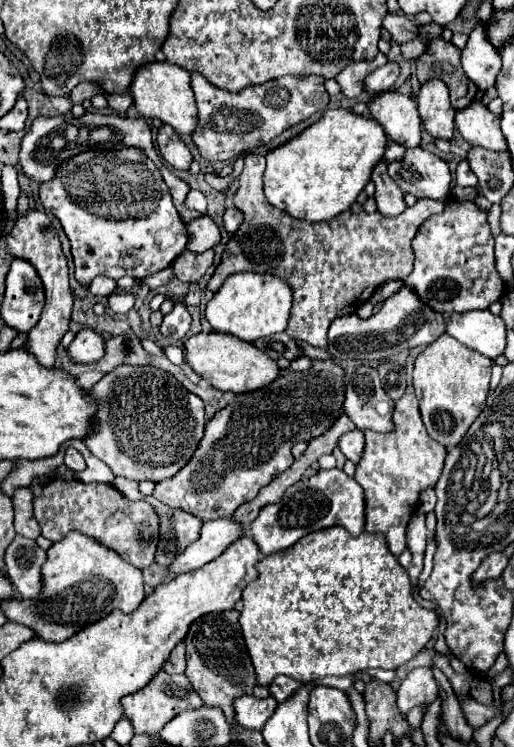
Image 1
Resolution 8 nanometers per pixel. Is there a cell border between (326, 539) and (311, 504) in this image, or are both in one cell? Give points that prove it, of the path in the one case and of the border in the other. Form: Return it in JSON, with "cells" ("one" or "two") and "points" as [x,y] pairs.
{"cells":"two","points":[[287,548],[291,548],[295,542],[303,539],[303,536],[323,528],[343,527],[344,531],[350,532],[353,536],[359,536],[364,531]]}

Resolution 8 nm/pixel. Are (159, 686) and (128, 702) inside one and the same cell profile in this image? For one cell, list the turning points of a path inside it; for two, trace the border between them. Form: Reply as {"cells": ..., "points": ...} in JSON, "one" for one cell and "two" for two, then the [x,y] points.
{"cells":"one","points":[[131,709]]}

